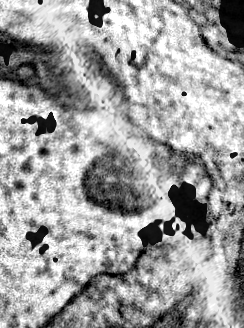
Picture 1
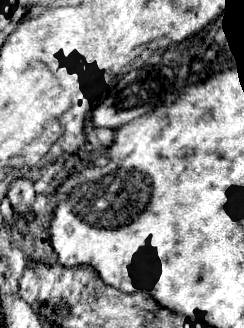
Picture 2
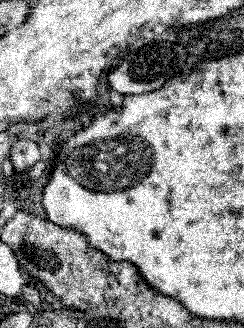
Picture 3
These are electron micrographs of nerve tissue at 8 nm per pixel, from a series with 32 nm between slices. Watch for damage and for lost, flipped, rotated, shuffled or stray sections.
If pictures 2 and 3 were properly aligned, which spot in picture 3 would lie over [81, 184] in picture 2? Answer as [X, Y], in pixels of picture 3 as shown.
[86, 146]

